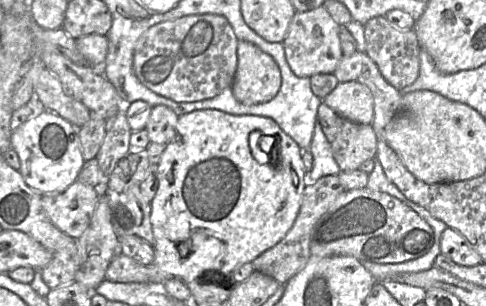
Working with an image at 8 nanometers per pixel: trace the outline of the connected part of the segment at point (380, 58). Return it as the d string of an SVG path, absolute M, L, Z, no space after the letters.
M386 16L371 18L365 25L366 53L376 63L384 78L396 89L413 84L419 76L420 71L420 42L413 29L402 30L394 26Z

